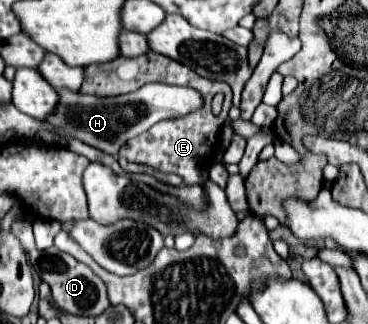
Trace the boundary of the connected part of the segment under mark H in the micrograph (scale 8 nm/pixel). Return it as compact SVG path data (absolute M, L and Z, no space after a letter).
M160 82L144 84L136 92L114 96L114 98L98 98L72 90L58 90L58 94L60 94L60 102L56 106L56 112L48 118L48 122L62 128L68 136L74 136L112 156L118 156L118 150L126 140L146 132L156 122L188 116L204 104L200 92L196 92L194 88L168 86Z

